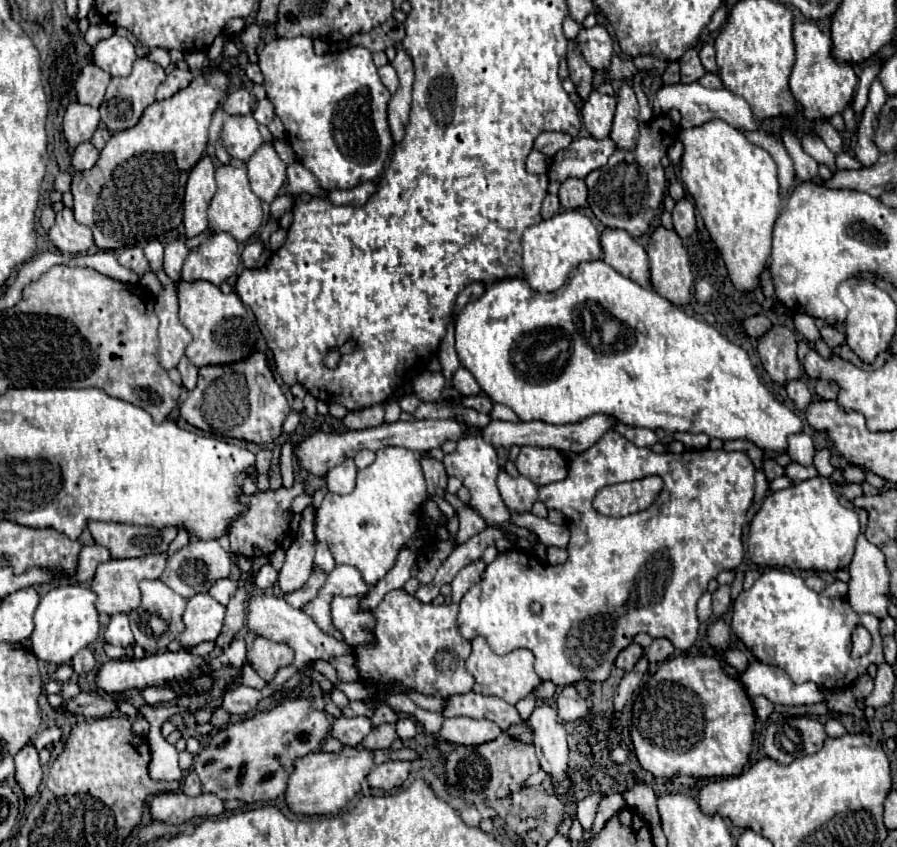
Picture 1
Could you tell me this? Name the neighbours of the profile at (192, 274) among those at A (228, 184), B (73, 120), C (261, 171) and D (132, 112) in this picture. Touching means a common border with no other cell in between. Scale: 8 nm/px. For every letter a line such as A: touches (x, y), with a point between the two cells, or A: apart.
A: touches (229, 234)
B: apart
C: apart
D: apart

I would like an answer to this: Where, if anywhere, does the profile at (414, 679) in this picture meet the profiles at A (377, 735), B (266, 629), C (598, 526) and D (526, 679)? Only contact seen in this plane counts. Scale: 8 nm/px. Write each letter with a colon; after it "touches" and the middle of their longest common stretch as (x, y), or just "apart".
A: apart
B: touches (356, 663)
C: touches (459, 623)
D: touches (467, 669)

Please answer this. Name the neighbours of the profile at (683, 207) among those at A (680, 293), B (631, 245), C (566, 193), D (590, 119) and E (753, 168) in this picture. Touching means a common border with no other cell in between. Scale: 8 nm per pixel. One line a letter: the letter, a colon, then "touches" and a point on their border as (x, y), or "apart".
A: touches (678, 234)
B: apart
C: apart
D: apart
E: touches (692, 203)

